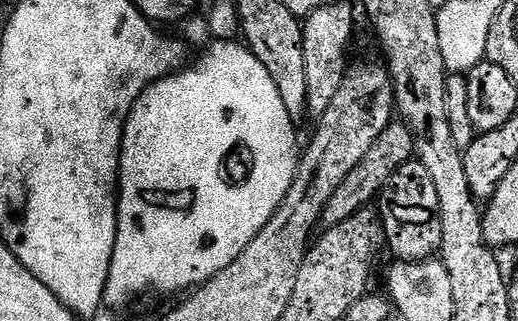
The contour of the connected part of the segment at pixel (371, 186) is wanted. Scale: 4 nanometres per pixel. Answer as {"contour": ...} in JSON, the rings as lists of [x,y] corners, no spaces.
{"contour":[[[400,120],[390,122],[388,128],[379,136],[379,140],[375,140],[375,144],[371,144],[371,152],[367,152],[367,156],[363,156],[363,160],[359,160],[359,164],[355,164],[355,168],[351,168],[351,172],[347,172],[343,184],[339,184],[339,188],[335,188],[331,200],[327,200],[327,208],[323,208],[320,225],[328,228],[335,224],[343,224],[343,220],[366,209],[370,205],[369,201],[372,198],[374,201],[380,195],[381,189],[385,187],[387,180],[391,180],[395,171],[403,164],[414,161],[414,158],[413,133]]]}

